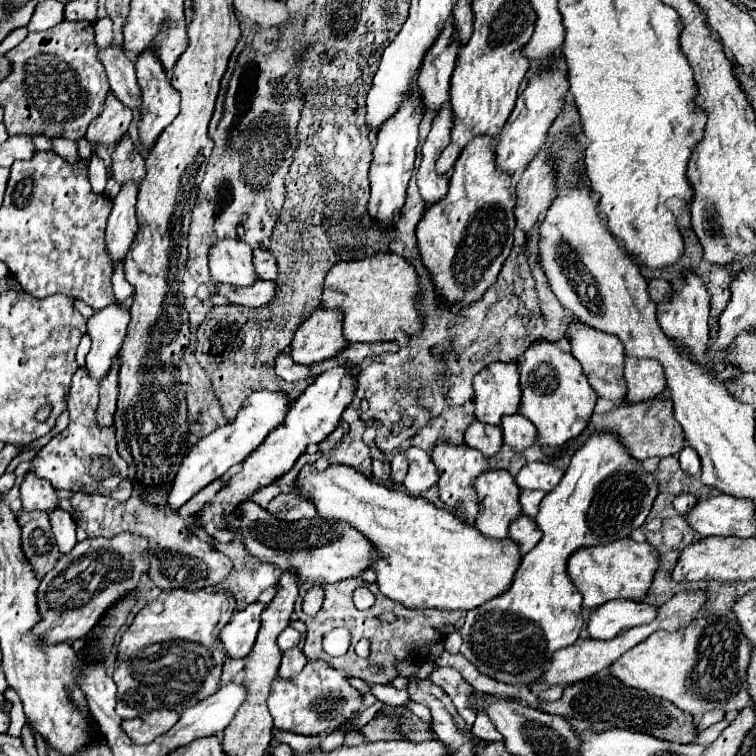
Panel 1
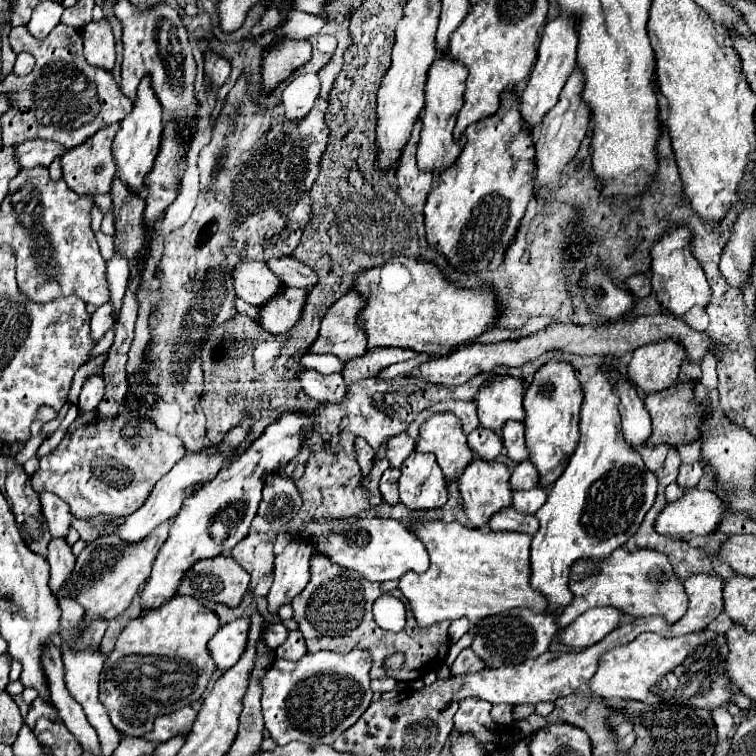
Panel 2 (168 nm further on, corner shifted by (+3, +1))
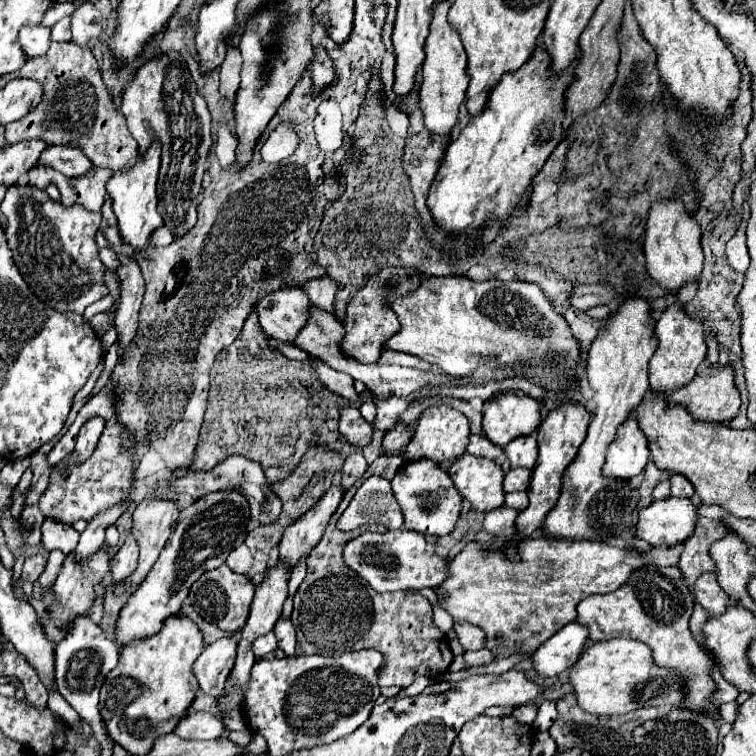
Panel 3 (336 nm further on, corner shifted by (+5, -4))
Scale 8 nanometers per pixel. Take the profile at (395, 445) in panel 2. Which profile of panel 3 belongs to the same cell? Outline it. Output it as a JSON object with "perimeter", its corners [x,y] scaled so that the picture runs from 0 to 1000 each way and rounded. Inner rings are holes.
{"perimeter":[[[526,557],[511,575],[505,583],[505,591],[519,597],[519,594],[529,594],[532,589],[537,589],[545,581],[545,565],[537,565],[537,560]]]}

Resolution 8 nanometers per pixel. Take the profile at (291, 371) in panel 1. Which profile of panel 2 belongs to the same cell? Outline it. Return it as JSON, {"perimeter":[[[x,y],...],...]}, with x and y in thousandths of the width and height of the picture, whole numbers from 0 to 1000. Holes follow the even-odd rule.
{"perimeter":[[[399,487],[399,492],[394,492],[394,505],[399,516],[421,532],[450,532],[458,519],[450,495],[423,495],[415,487]]]}

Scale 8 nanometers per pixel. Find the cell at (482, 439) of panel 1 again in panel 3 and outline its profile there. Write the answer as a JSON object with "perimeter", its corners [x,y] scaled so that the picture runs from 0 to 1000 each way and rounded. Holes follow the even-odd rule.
{"perimeter":[[[622,575],[622,586],[616,597],[627,604],[643,604],[643,607],[659,607],[667,599],[664,591],[648,586],[640,575]]]}

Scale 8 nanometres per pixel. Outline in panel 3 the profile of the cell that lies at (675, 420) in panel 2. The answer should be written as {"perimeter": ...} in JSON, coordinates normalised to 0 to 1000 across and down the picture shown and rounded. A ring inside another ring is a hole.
{"perimeter":[[[966,483],[960,485],[931,485],[921,493],[921,499],[894,515],[886,525],[884,525],[886,533],[902,533],[910,538],[910,544],[918,549],[918,554],[923,557],[950,557],[950,560],[960,560],[960,557],[968,557],[974,549],[976,549],[976,541],[979,541],[979,520],[971,509],[971,488]]]}

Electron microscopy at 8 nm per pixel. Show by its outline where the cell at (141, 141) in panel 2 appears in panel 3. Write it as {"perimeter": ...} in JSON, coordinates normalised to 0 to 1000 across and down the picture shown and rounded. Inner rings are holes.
{"perimeter":[[[204,187],[201,194],[183,208],[180,218],[159,231],[151,231],[143,245],[140,253],[148,261],[148,276],[151,284],[156,290],[156,306],[159,313],[167,324],[172,324],[177,332],[190,335],[196,316],[201,313],[201,308],[214,300],[214,287],[206,279],[209,271],[209,261],[206,261],[206,239],[209,239],[209,221],[212,221],[212,189]]]}

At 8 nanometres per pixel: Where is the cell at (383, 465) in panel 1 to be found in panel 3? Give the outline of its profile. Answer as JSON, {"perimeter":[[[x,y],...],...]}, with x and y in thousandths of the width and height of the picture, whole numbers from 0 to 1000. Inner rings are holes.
{"perimeter":[[[505,631],[484,634],[447,687],[450,702],[466,702],[479,694],[505,692],[511,700],[532,700],[534,687],[516,636]]]}

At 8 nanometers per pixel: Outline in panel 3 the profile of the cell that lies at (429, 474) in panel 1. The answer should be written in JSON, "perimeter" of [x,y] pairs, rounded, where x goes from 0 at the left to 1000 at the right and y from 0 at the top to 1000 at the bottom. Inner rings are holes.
{"perimeter":[[[569,607],[534,612],[526,620],[524,631],[519,634],[519,649],[524,663],[532,671],[537,700],[545,700],[561,708],[574,708],[574,710],[587,710],[601,702],[606,684],[611,679],[611,655],[601,644],[593,626],[579,612]]]}

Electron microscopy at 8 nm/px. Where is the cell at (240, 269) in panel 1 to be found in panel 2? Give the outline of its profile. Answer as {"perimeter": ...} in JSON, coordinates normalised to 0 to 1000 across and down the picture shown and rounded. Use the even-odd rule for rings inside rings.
{"perimeter":[[[317,347],[317,352],[307,357],[307,370],[312,392],[336,405],[349,402],[373,381],[373,373],[349,347]]]}

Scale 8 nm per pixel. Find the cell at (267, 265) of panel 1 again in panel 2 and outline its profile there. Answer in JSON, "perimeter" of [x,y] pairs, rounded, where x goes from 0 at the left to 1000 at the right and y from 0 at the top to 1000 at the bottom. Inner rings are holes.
{"perimeter":[[[360,341],[360,347],[352,347],[352,349],[365,362],[365,368],[376,373],[376,378],[410,381],[421,373],[418,362],[399,347],[392,347],[389,341]]]}

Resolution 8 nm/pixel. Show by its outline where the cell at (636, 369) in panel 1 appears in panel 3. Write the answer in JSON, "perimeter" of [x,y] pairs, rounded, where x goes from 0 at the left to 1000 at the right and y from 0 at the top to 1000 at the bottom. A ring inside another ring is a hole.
{"perimeter":[[[886,403],[873,422],[868,425],[868,446],[873,451],[868,467],[860,475],[860,515],[870,515],[876,520],[889,520],[892,515],[899,515],[915,499],[921,496],[926,480],[934,475],[937,454],[934,454],[934,438],[929,433],[926,422],[918,422],[907,417],[907,411],[897,403]]]}

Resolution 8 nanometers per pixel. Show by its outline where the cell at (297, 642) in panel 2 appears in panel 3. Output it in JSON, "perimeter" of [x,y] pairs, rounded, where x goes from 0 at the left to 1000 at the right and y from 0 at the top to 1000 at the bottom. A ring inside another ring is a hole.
{"perimeter":[[[370,816],[360,835],[362,835],[365,845],[368,845],[368,856],[370,856],[378,866],[389,866],[392,837],[389,837],[389,827],[384,824],[384,819],[373,819],[373,816]]]}

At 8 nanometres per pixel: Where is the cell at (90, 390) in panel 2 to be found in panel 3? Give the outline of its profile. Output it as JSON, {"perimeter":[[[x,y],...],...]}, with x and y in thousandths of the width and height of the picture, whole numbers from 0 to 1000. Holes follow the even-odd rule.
{"perimeter":[[[122,552],[108,567],[106,567],[106,575],[101,581],[101,591],[98,591],[98,599],[103,602],[103,612],[111,612],[127,594],[127,586],[135,575],[135,567],[138,567],[138,554],[135,552]]]}

